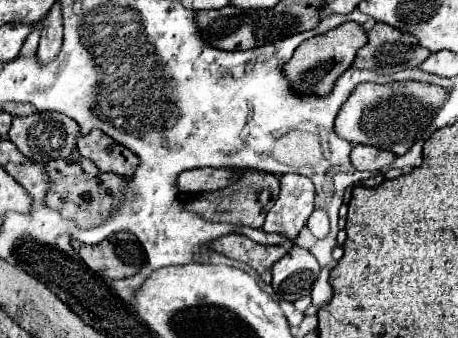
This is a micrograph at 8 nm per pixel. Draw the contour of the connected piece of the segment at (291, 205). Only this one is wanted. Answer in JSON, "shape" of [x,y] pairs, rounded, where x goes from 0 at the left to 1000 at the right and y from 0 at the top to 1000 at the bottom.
{"shape":[[[618,518],[609,530],[614,571],[600,595],[596,618],[583,630],[574,660],[579,683],[592,689],[622,689],[631,707],[644,707],[662,666],[683,630],[683,583],[688,553],[662,518]]]}

